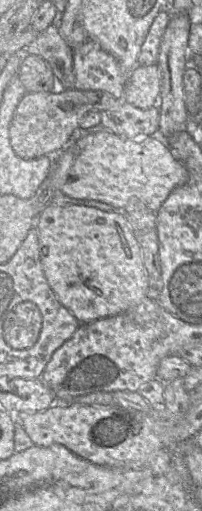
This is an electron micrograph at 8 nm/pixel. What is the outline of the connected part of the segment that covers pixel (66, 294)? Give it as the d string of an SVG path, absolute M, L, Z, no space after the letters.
M82 205L52 206L42 210L35 227L44 275L60 303L80 323L125 313L151 296L142 251L133 230L120 212L105 212Z

